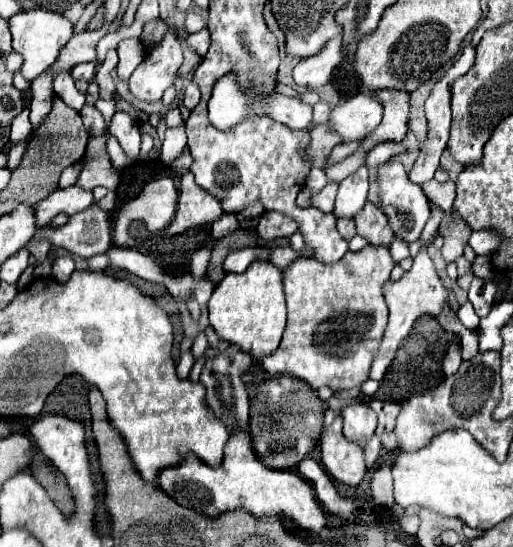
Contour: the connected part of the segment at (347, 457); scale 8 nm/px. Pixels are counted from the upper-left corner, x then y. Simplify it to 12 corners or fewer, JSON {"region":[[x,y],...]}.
{"region":[[342,416],[322,432],[322,464],[342,484],[366,476],[364,450],[342,434]]}

